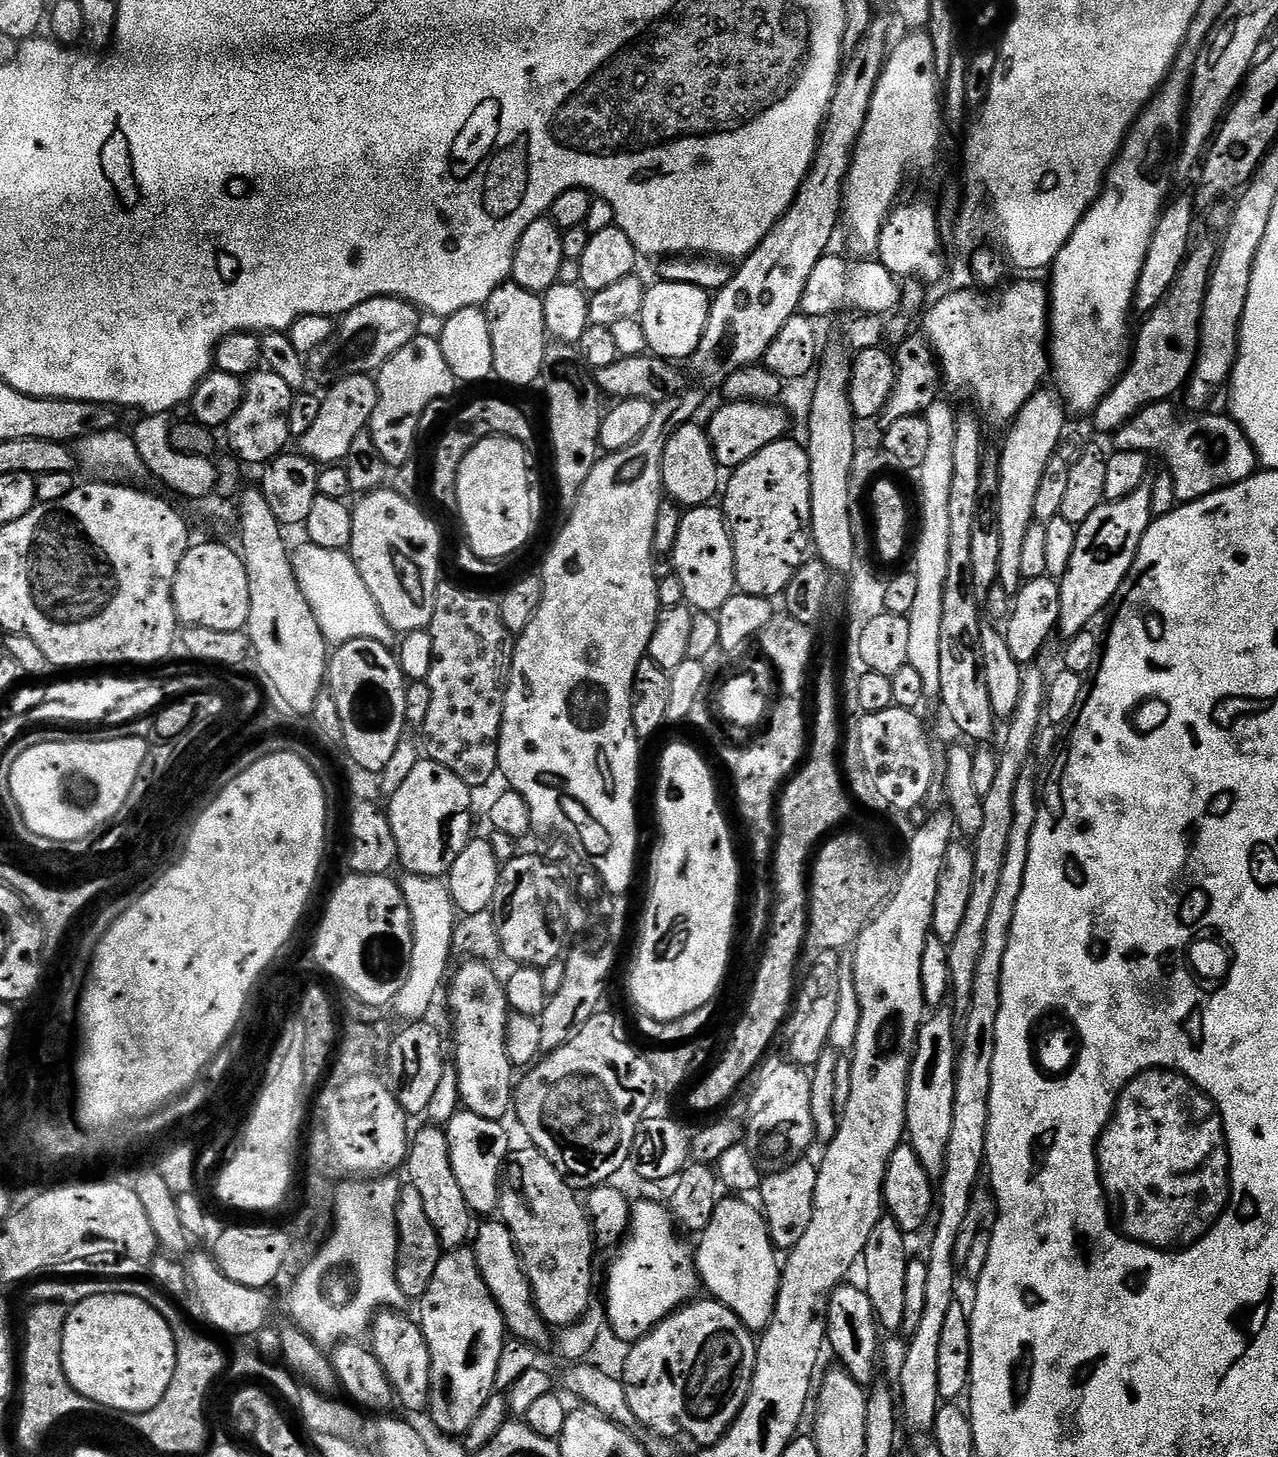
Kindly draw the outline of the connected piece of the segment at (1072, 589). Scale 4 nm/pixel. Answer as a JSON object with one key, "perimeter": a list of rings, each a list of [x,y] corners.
{"perimeter":[[[1145,482],[1142,486],[1138,486],[1138,490],[1134,490],[1134,494],[1126,494],[1126,498],[1121,500],[1109,500],[1098,506],[1098,510],[1094,510],[1094,514],[1090,514],[1090,518],[1086,518],[1086,522],[1078,525],[1076,530],[1076,541],[1074,542],[1074,554],[1070,557],[1070,566],[1066,570],[1066,574],[1059,577],[1058,583],[1060,586],[1060,597],[1062,598],[1062,610],[1060,611],[1060,623],[1058,625],[1059,635],[1064,635],[1064,638],[1071,638],[1078,635],[1079,632],[1085,631],[1089,627],[1088,624],[1096,615],[1103,613],[1111,604],[1112,599],[1118,594],[1118,590],[1122,586],[1122,582],[1126,578],[1126,574],[1132,569],[1134,558],[1138,554],[1138,546],[1142,542],[1142,538],[1146,534],[1148,525],[1152,523],[1154,517],[1152,514],[1152,486],[1151,483]]]}

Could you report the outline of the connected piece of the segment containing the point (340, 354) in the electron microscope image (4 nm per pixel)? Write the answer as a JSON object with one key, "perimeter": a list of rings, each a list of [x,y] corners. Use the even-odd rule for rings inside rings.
{"perimeter":[[[375,296],[354,306],[339,317],[336,333],[326,338],[322,346],[307,353],[311,383],[331,386],[343,376],[366,376],[379,372],[384,363],[394,358],[402,346],[406,346],[406,342],[421,335],[420,316],[421,309],[409,300],[401,300],[399,296]]]}

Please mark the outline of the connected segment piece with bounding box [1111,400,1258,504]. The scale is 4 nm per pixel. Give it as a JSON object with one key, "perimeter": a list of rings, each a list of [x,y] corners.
{"perimeter":[[[1160,400],[1138,410],[1134,418],[1127,420],[1111,437],[1111,447],[1118,452],[1161,452],[1164,455],[1163,467],[1172,475],[1177,501],[1189,504],[1212,492],[1234,486],[1258,471],[1254,446],[1231,415],[1208,415],[1192,414],[1189,420],[1180,420],[1172,402]]]}

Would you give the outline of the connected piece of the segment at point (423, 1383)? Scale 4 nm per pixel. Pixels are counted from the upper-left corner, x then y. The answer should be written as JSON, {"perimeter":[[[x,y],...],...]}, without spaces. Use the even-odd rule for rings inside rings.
{"perimeter":[[[385,1310],[372,1321],[370,1329],[370,1347],[376,1353],[378,1362],[382,1362],[382,1370],[386,1370],[386,1378],[396,1391],[399,1407],[405,1408],[408,1414],[425,1411],[429,1407],[430,1398],[430,1350],[424,1341],[424,1332],[419,1323],[412,1320],[400,1310]]]}

